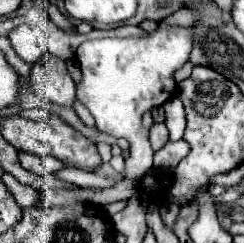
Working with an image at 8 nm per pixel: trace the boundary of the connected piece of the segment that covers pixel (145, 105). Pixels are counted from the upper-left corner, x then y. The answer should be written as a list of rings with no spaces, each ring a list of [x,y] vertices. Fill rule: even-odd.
[[[156,28],[152,32],[146,32],[146,36],[130,36],[130,38],[102,38],[102,40],[88,40],[78,46],[76,60],[82,68],[82,80],[76,84],[76,98],[90,110],[90,114],[96,118],[96,128],[100,132],[106,132],[114,138],[126,138],[130,142],[130,154],[124,162],[124,178],[140,180],[150,168],[152,168],[152,154],[148,142],[148,130],[142,126],[142,114],[146,110],[154,110],[162,106],[166,100],[170,100],[176,94],[176,82],[174,72],[180,70],[190,56],[190,28]]]

